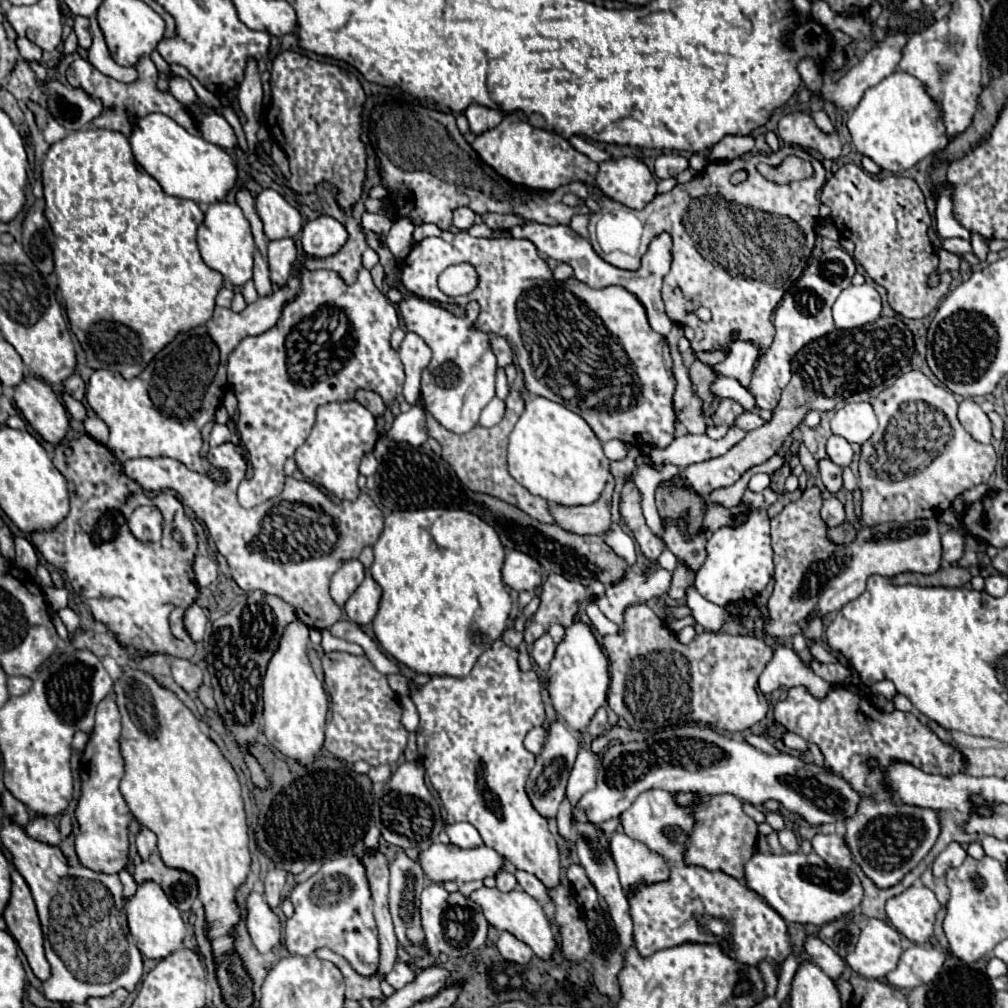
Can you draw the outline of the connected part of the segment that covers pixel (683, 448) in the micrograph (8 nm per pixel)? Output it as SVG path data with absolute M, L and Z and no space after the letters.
M731 426L727 436L721 440L711 440L707 434L703 434L703 436L685 434L685 436L677 436L665 448L653 448L647 454L647 458L655 468L663 466L663 464L675 464L675 466L683 468L683 466L711 460L711 458L717 458L719 454L725 454L743 436L745 436L745 430L741 430L737 426Z

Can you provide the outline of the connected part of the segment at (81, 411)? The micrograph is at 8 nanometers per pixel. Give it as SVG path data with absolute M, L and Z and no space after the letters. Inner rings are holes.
M61 392L61 398L63 398L63 402L65 402L65 406L67 406L67 410L71 412L71 416L75 418L75 420L85 420L87 418L87 412L85 412L85 406L81 404L81 402L77 402L73 396L69 396L67 392Z

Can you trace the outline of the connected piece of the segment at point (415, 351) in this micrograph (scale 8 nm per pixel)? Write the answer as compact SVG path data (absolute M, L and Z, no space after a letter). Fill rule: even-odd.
M405 332L405 338L399 346L399 356L405 366L403 396L409 404L415 404L421 388L421 372L431 362L431 348L415 332Z

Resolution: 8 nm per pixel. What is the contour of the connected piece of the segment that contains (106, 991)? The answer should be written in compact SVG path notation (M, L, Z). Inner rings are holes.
M5 822L1 842L11 852L15 868L29 884L41 918L45 954L51 964L51 978L43 984L43 994L53 1002L83 1004L93 996L109 996L117 988L133 992L143 976L143 960L135 936L127 926L119 876L97 874L85 866L69 866L67 874L55 882L45 876L45 866L51 864L53 854L65 862L57 846L35 842L11 822Z

